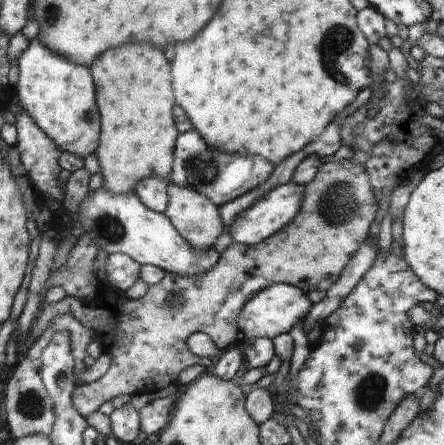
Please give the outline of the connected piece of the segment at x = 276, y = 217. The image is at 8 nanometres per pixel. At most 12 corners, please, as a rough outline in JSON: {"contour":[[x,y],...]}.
{"contour":[[289,181],[245,209],[227,232],[259,244],[289,224],[304,185]]}

